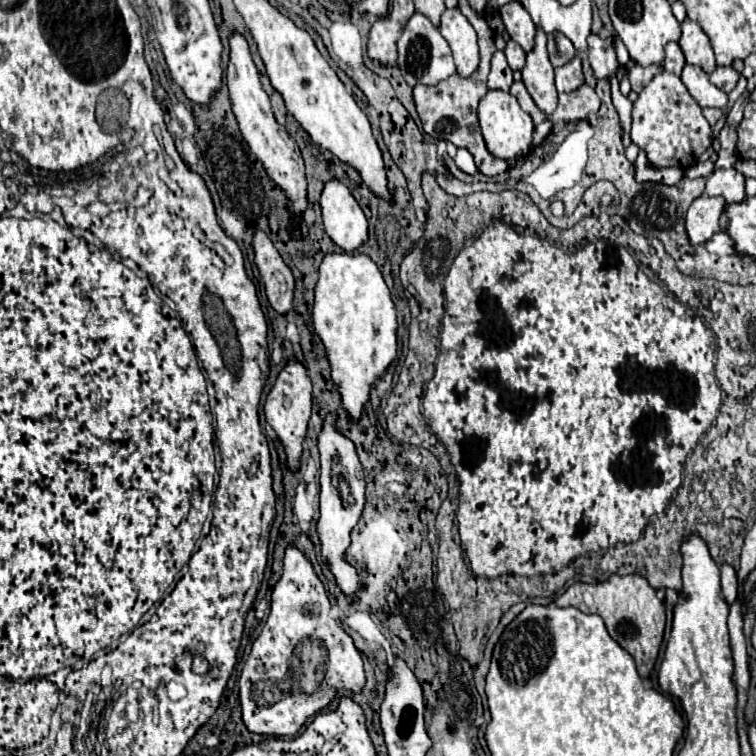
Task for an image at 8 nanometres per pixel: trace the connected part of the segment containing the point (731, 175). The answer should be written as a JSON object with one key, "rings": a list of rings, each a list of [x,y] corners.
{"rings":[[[720,168],[712,176],[706,178],[706,190],[708,196],[722,196],[726,202],[740,202],[744,192],[744,174],[740,174],[734,168]]]}

